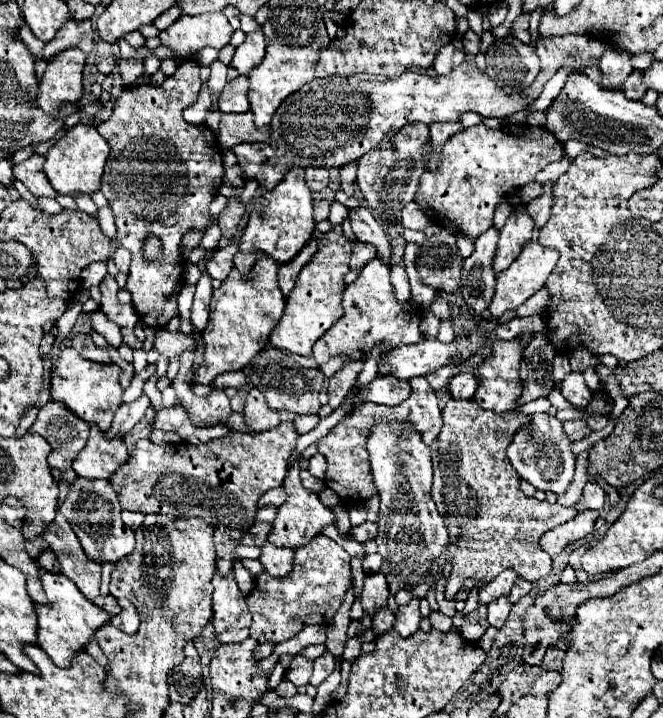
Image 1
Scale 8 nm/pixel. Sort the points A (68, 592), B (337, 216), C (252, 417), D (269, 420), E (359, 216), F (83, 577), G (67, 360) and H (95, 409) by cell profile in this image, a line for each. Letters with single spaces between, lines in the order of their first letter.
A
B
C D
E
F
G H

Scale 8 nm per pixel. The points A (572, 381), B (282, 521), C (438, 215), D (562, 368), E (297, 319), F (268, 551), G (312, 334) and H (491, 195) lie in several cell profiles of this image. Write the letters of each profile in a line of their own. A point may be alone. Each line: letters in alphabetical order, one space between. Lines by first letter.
A
B
C H
D
E G
F

